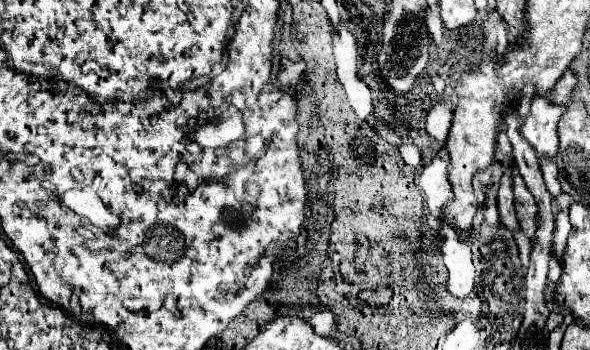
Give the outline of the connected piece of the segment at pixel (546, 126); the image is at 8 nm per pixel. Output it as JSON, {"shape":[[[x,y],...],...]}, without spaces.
{"shape":[[[534,95],[530,105],[530,115],[524,121],[522,135],[530,141],[536,153],[546,153],[554,157],[558,151],[558,121],[564,115],[566,105],[554,105],[546,97]]]}

